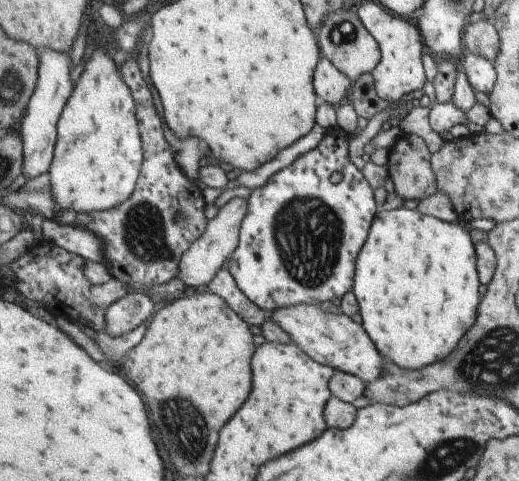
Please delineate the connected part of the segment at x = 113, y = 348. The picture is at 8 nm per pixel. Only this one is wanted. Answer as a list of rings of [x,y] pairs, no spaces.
[[[149,321],[143,322],[135,331],[119,338],[111,336],[111,334],[105,332],[105,329],[103,328],[97,330],[96,341],[98,342],[99,348],[107,354],[107,358],[109,358],[110,362],[123,362],[130,349],[135,347],[143,338],[145,338],[149,325]]]

